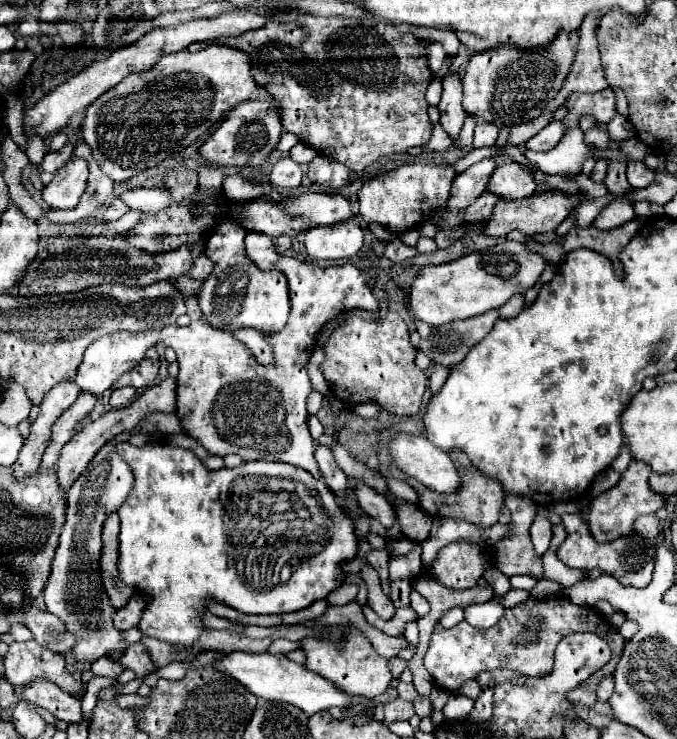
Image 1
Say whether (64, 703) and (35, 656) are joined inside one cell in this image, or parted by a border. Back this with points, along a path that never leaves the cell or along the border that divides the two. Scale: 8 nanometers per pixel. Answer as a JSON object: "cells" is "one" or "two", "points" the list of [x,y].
{"cells":"two","points":[[24,688],[29,686],[29,683],[32,683],[34,680],[47,680],[56,683],[63,691],[80,698]]}

